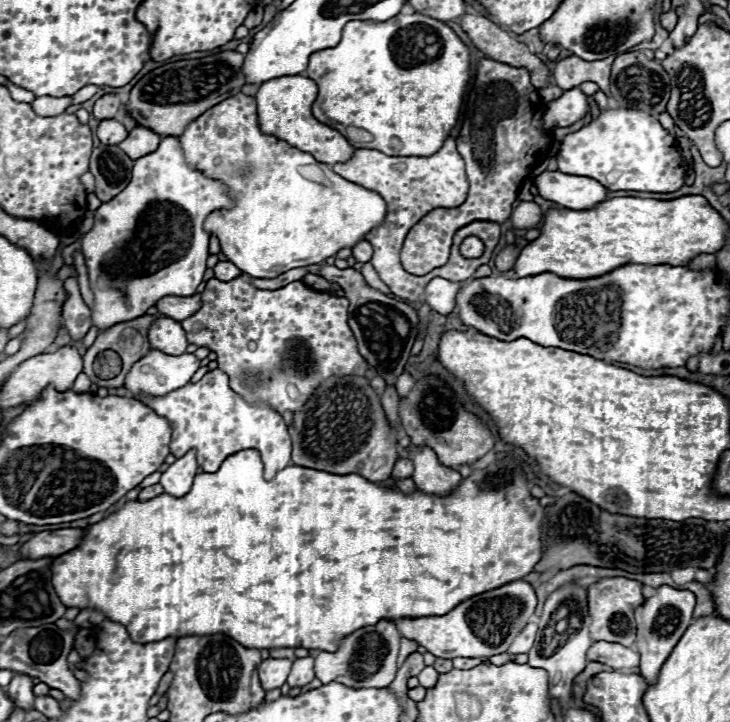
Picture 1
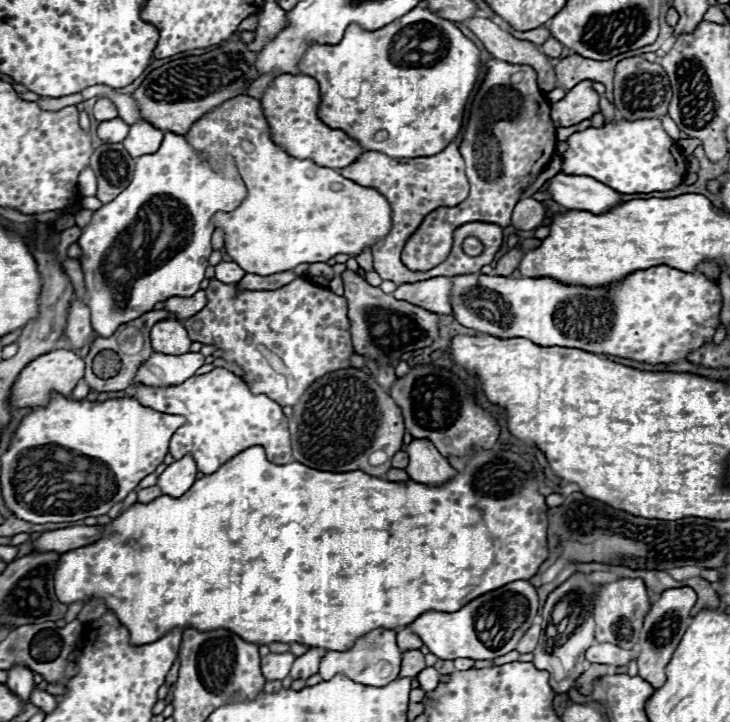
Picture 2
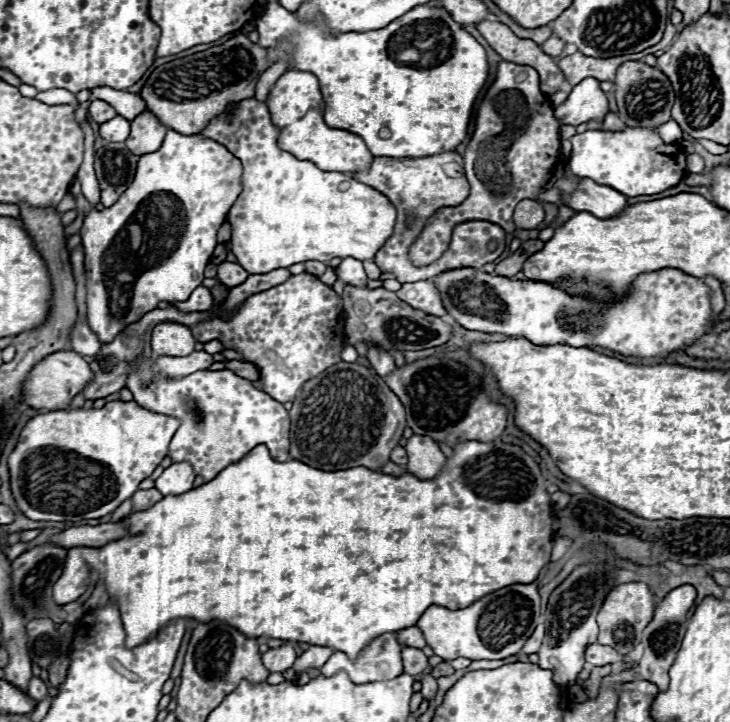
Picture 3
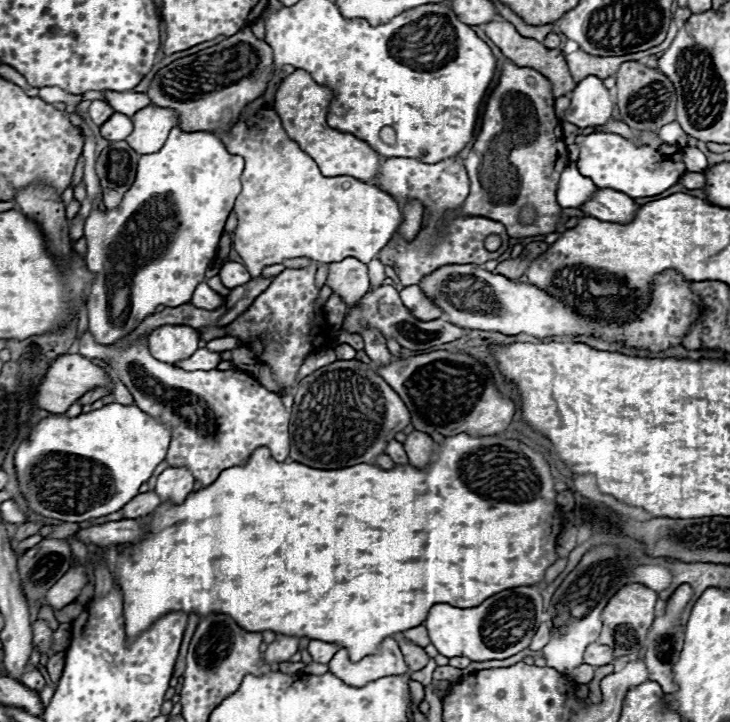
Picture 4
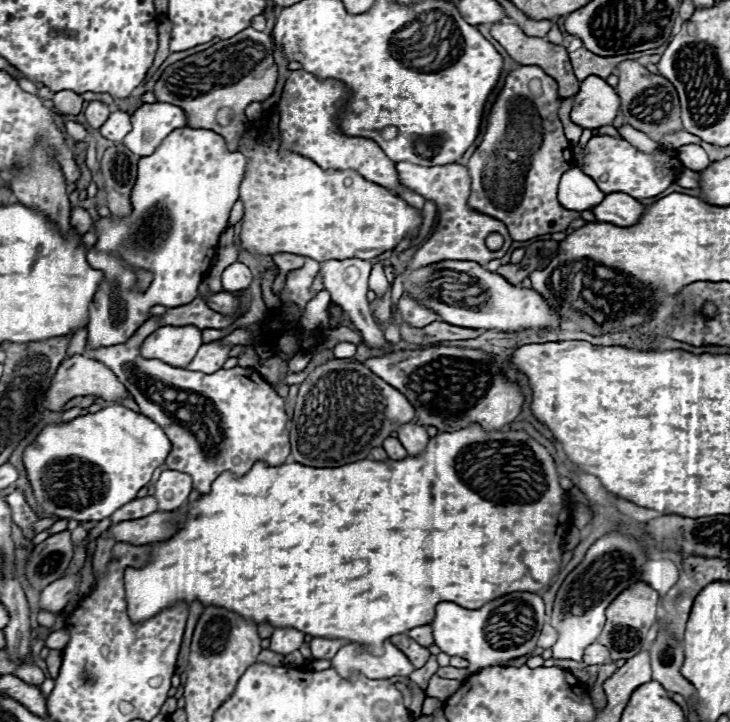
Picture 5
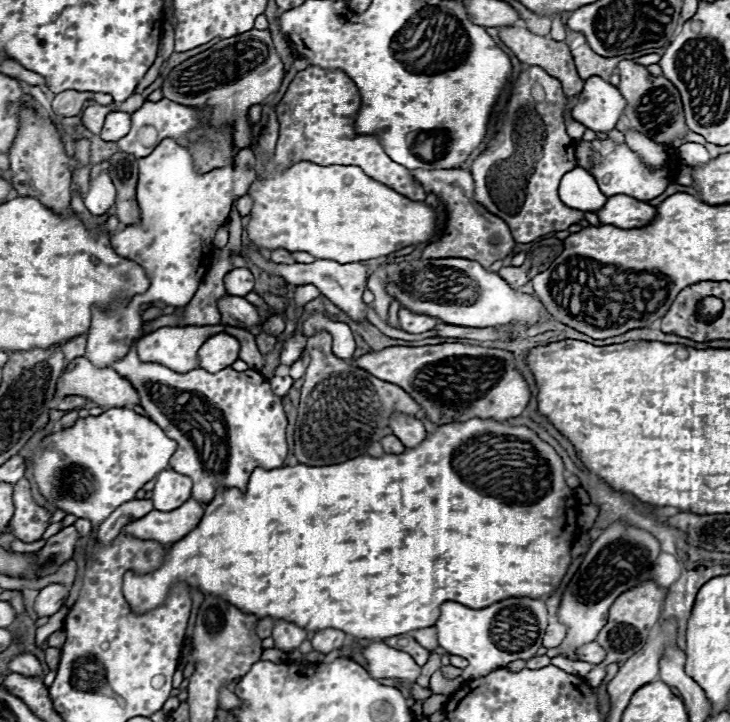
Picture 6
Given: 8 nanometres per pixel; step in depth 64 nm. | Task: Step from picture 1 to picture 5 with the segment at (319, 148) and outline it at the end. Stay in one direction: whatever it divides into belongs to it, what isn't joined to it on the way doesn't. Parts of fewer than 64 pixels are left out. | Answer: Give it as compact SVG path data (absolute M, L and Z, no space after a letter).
M306 70L292 72L292 76L288 76L288 80L284 84L282 100L278 104L280 106L278 108L280 119L278 127L282 138L282 149L306 156L324 170L354 168L366 180L398 192L410 206L422 208L424 198L418 196L418 192L410 192L408 188L402 188L394 162L382 152L382 148L374 140L360 138L360 136L346 136L340 130L336 120L338 120L340 112L344 110L342 106L348 100L348 94L350 94L350 90L340 80L332 80L332 78L320 80L312 72L306 72Z

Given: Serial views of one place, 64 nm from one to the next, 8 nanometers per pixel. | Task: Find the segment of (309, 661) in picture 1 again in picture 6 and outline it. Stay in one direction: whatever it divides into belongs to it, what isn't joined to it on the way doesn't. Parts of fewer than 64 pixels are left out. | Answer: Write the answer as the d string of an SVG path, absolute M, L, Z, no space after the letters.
M326 628L322 632L316 632L312 638L312 646L324 654L332 652L334 648L342 648L346 642L346 634L338 632L334 628Z

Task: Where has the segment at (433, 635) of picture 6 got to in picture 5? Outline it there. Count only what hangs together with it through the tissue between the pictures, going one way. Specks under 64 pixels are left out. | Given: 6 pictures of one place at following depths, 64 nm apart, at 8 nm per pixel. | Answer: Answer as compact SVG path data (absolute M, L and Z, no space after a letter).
M418 626L418 628L410 630L408 636L414 638L418 644L422 644L422 646L426 646L426 648L430 648L430 646L434 644L434 638L432 638L432 632L430 632L430 626Z

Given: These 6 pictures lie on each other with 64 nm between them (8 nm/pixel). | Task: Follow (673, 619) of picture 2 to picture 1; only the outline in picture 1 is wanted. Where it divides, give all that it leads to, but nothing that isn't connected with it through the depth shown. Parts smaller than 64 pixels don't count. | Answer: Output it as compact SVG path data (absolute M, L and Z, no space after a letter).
M660 586L656 590L656 596L646 598L646 602L636 610L636 646L640 652L640 674L650 682L658 682L658 672L662 670L662 664L668 660L670 652L686 632L686 628L692 624L692 610L696 604L696 596L690 590L676 590L670 586Z

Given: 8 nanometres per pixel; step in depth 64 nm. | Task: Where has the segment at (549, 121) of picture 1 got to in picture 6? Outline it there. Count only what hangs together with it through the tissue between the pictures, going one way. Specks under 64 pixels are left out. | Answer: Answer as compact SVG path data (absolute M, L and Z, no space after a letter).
M592 76L584 82L578 104L572 108L572 118L594 132L610 132L616 128L626 110L626 98L610 82Z

